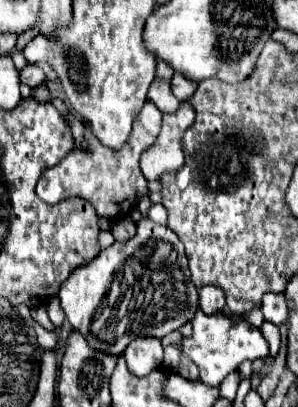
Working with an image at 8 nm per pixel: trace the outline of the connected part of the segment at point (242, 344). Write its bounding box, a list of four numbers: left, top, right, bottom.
[182,311,268,387]

